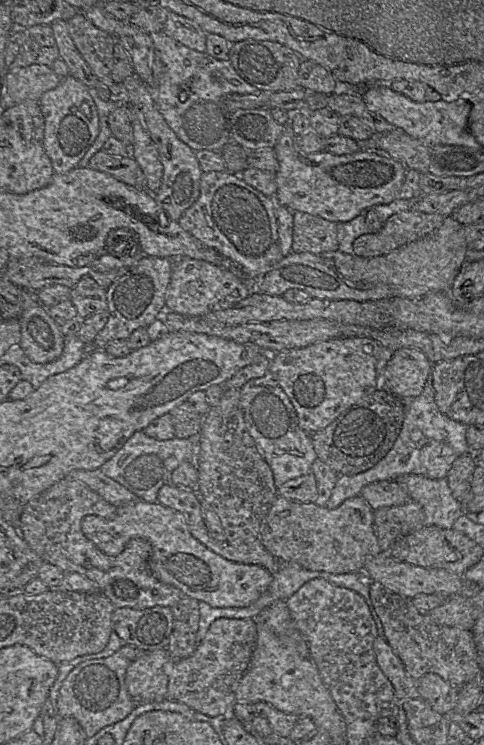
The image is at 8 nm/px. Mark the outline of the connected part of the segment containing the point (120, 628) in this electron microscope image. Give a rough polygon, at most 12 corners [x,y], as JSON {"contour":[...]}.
{"contour":[[170,607],[116,608],[113,631],[144,651],[167,649]]}

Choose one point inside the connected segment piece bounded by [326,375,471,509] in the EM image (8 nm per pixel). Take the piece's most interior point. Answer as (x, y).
(429, 442)

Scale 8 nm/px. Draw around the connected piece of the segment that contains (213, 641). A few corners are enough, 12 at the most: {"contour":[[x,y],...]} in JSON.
{"contour":[[216,619],[165,665],[166,699],[226,716],[249,666],[254,619]]}

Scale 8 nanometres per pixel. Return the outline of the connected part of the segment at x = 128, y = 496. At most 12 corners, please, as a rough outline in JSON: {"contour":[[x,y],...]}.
{"contour":[[73,470],[66,477],[87,485],[120,507],[138,497],[101,470]]}

